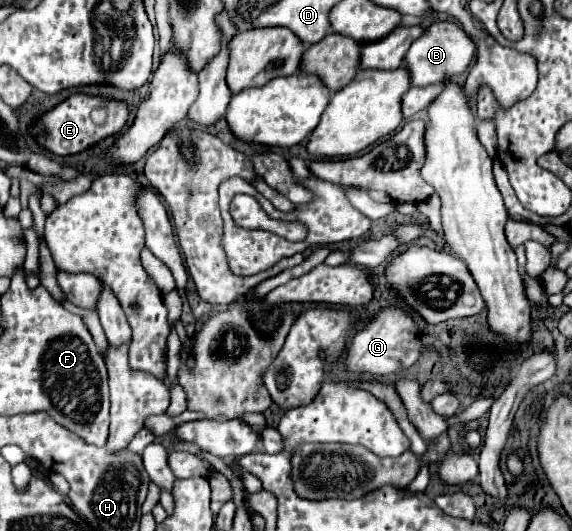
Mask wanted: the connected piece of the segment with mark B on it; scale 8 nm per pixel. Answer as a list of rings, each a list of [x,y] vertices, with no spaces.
[[[433,22],[425,34],[421,38],[417,38],[411,48],[407,50],[405,58],[403,58],[403,66],[407,68],[409,72],[409,78],[411,78],[411,84],[413,86],[427,86],[427,84],[435,84],[435,82],[441,82],[443,76],[459,76],[463,74],[473,56],[475,56],[475,44],[473,40],[453,22]]]

